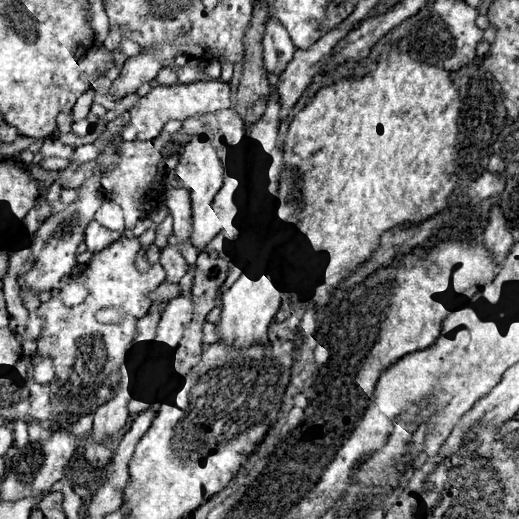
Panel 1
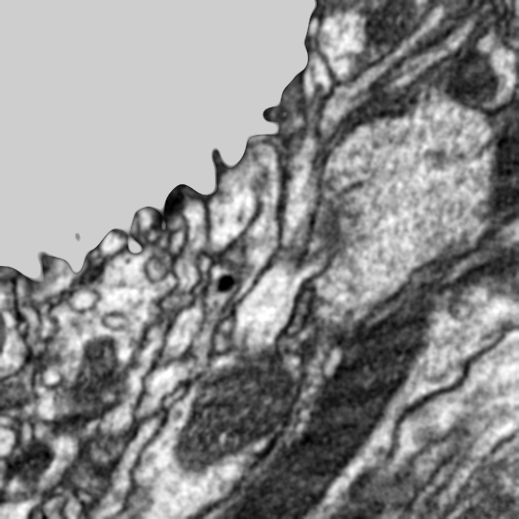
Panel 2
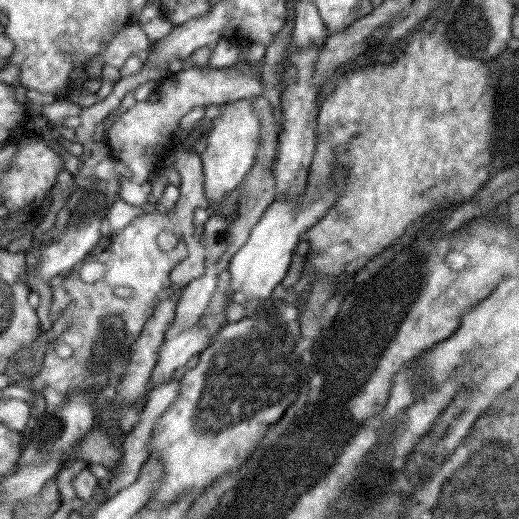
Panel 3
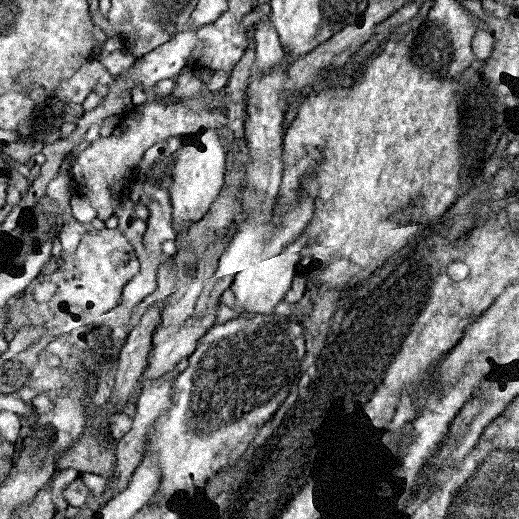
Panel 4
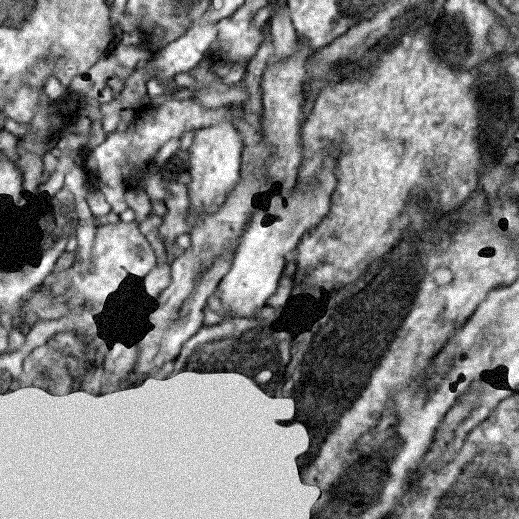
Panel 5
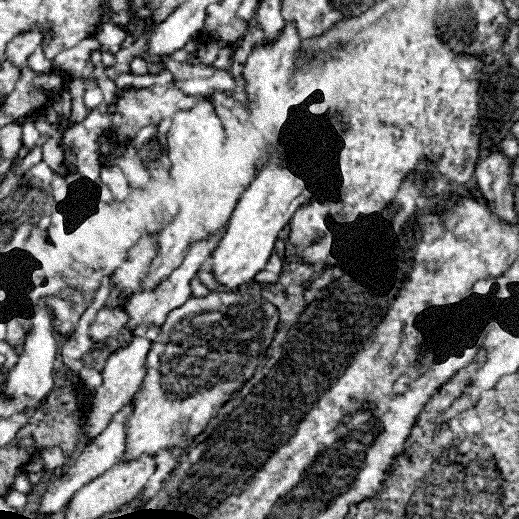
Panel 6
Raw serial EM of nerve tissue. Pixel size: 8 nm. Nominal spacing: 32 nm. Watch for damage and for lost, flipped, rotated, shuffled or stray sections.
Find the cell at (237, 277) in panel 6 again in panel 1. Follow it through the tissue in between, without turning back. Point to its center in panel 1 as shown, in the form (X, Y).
(248, 307)

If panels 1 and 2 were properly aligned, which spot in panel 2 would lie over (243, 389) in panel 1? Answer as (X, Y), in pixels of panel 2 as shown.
(249, 401)

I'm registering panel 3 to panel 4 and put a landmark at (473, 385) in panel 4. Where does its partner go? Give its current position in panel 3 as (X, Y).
(467, 375)

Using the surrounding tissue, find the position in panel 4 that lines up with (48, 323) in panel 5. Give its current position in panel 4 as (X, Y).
(32, 329)

